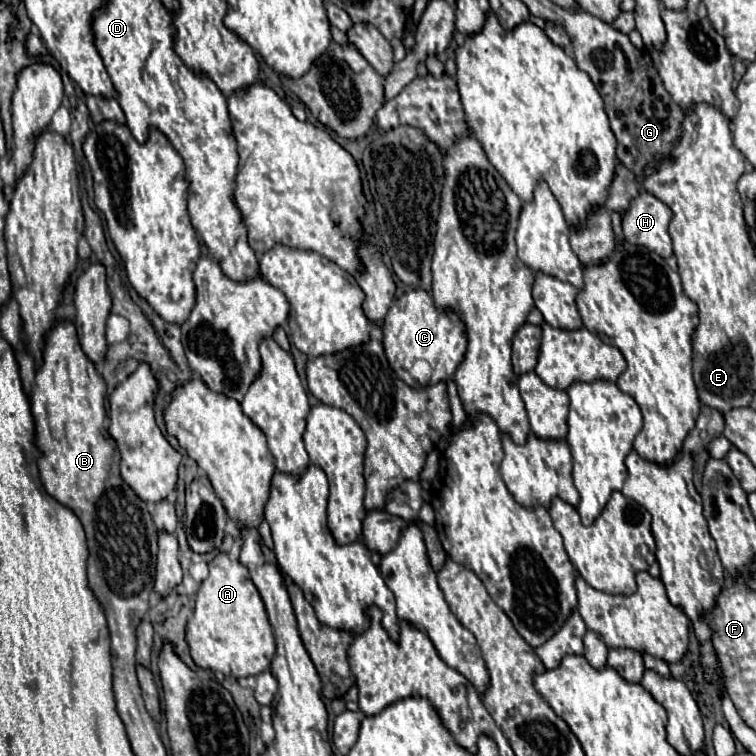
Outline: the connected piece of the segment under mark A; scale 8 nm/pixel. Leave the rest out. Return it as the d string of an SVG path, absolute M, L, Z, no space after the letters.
M217 554L209 562L209 578L205 578L197 590L195 612L193 612L193 618L187 622L185 640L189 644L193 662L205 670L223 672L225 676L241 678L241 676L257 676L269 668L271 658L275 654L273 630L267 620L263 600L261 600L255 584L251 582L247 568L239 560L231 560L227 554Z

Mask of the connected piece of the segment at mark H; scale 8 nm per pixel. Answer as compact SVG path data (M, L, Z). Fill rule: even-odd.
M641 192L637 198L631 200L629 208L623 212L623 234L625 240L631 244L645 246L657 252L661 258L669 258L671 238L667 232L669 220L673 212L655 196Z

